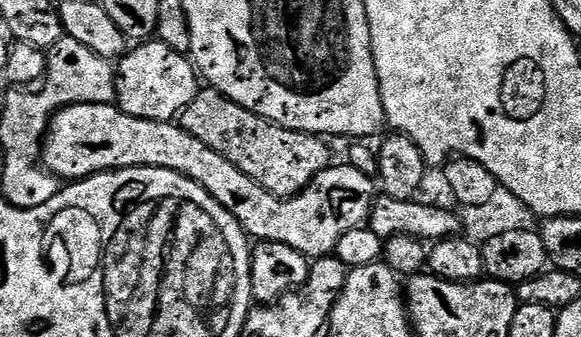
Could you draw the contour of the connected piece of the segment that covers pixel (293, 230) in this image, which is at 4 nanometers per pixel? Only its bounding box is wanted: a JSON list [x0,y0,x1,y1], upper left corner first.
[42,103,378,261]

